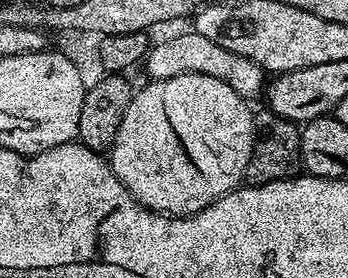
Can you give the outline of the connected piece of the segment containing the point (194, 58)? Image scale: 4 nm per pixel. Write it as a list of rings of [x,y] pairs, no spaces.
[[[193,31],[178,33],[175,37],[166,37],[163,41],[155,40],[151,44],[150,52],[144,58],[147,78],[150,81],[172,79],[181,73],[195,73],[196,75],[212,75],[212,79],[220,79],[220,83],[228,83],[236,95],[253,99],[263,96],[264,86],[267,84],[267,74],[252,59],[244,59],[244,55],[236,55],[236,51],[224,51],[220,43],[212,43],[212,39],[204,39],[204,35]]]

